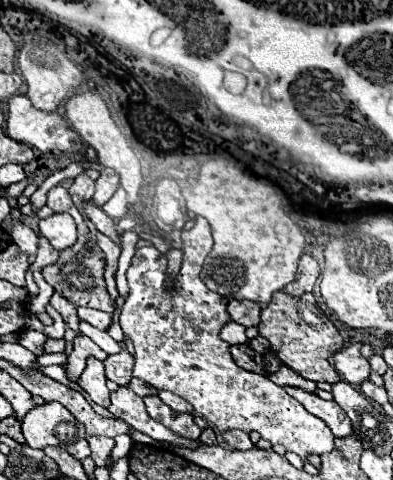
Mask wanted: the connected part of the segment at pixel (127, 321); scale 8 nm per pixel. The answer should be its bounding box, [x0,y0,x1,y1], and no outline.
[119,218,333,458]

